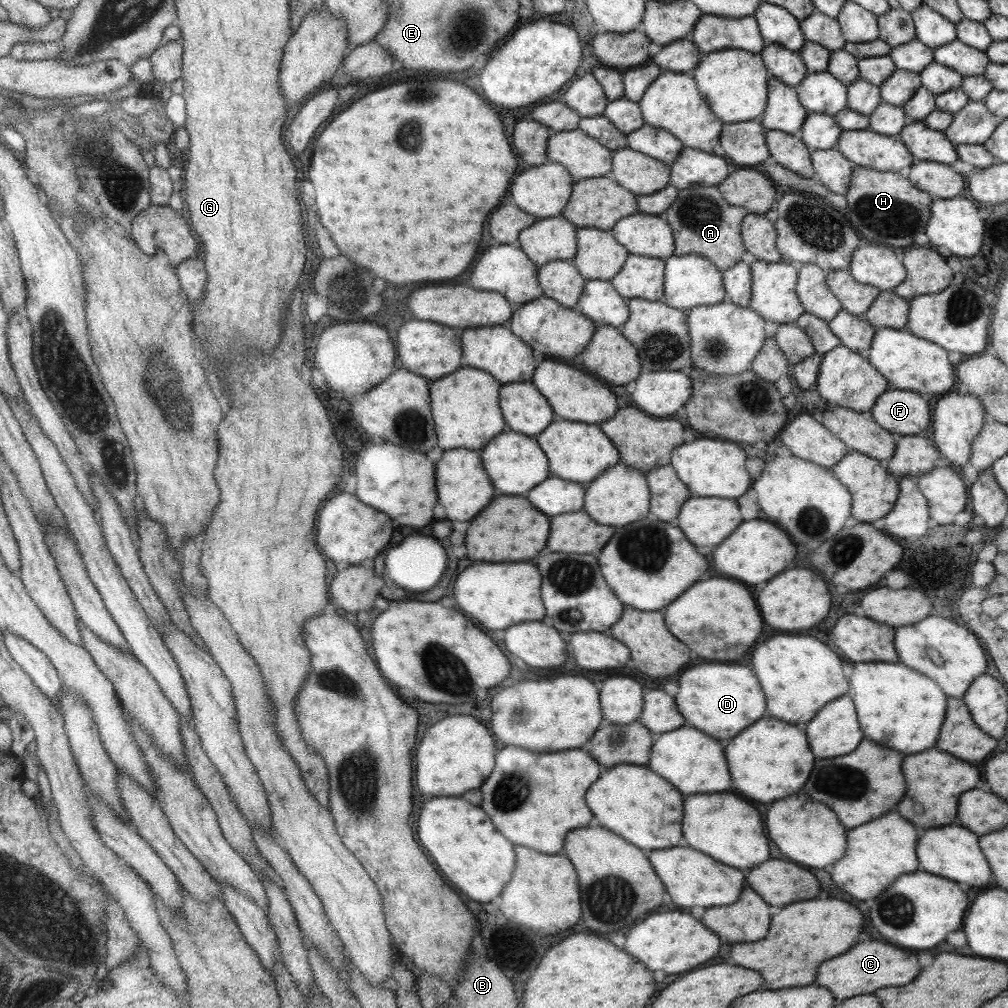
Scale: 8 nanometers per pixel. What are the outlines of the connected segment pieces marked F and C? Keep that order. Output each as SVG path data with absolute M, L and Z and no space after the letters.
M889 388L883 394L880 394L877 401L871 408L871 419L873 419L881 428L888 430L890 433L896 432L900 435L916 435L927 428L929 420L929 408L931 402L923 400L919 393L908 390L897 390Z
M869 940L869 942L855 944L841 956L821 962L821 966L817 970L815 984L825 986L833 994L833 998L845 1000L845 998L851 998L857 994L871 994L873 990L883 988L883 986L909 984L915 976L917 976L915 954L907 954L903 950L897 950L895 946L881 944L877 940Z

